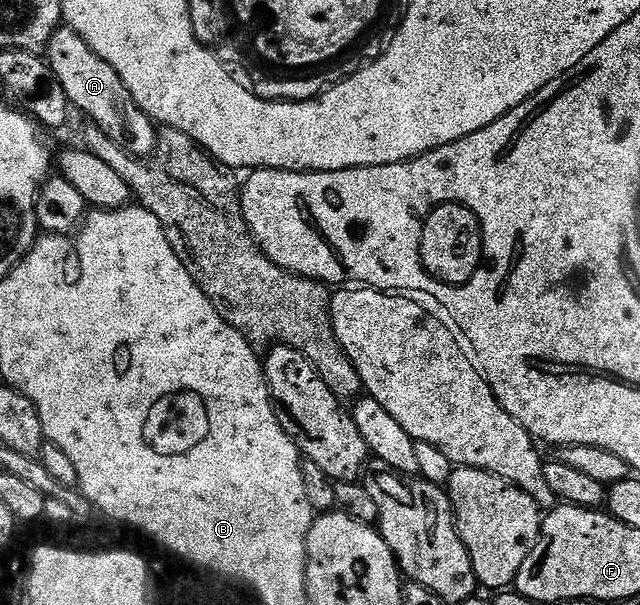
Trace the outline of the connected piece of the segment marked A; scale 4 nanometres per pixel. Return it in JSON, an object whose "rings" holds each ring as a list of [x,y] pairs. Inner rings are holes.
{"rings":[[[61,26],[56,29],[50,43],[47,45],[44,55],[50,61],[56,78],[60,78],[60,86],[64,86],[64,94],[68,94],[71,105],[78,108],[90,119],[89,123],[98,128],[116,146],[123,148],[135,158],[150,158],[155,155],[159,129],[148,114],[136,106],[132,94],[128,94],[128,86],[120,82],[120,74],[80,38],[80,34],[71,28]]]}

